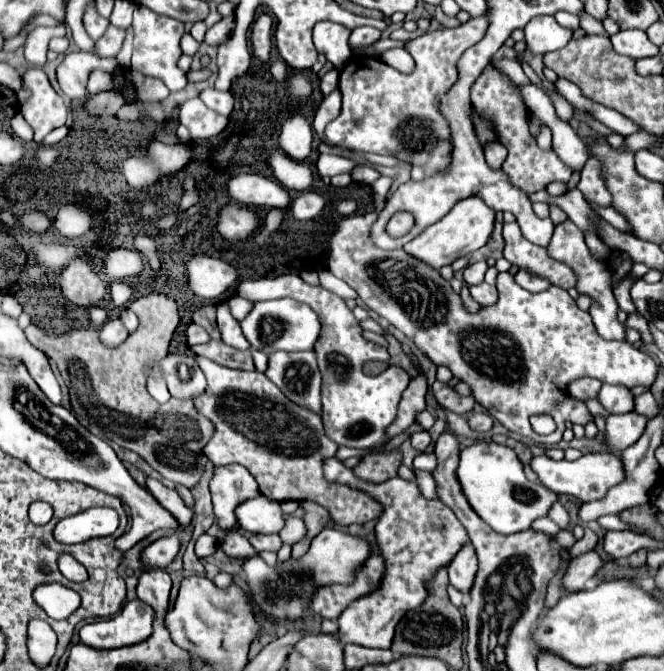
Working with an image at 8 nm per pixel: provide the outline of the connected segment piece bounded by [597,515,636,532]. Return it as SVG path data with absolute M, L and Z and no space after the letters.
M606 515L600 517L597 522L605 529L609 530L631 530L636 532L636 528L625 524L622 520L619 519L616 515Z

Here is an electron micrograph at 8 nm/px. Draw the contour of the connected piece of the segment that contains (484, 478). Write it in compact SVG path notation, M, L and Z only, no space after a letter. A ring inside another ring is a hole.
M473 442L459 454L457 480L471 508L499 534L515 534L531 528L531 522L545 516L549 506L557 500L557 494L537 486L525 478L523 464L517 454L503 444L495 442Z

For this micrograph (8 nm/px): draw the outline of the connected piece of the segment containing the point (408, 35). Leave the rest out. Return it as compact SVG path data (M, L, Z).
M399 28L391 33L389 36L390 39L393 40L400 40L400 41L406 41L406 40L413 40L415 38L418 38L419 36L422 36L425 34L422 30L415 30L413 32L408 32L404 28Z

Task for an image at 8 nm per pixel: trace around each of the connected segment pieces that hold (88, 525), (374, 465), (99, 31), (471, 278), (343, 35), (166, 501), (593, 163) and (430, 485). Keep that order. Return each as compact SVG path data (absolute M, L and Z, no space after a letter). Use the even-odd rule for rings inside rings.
M89 508L61 520L53 534L63 544L77 544L95 536L109 536L117 530L117 524L119 516L113 508Z
M393 448L389 452L369 452L365 454L359 464L353 468L353 472L357 474L357 478L365 480L365 482L385 482L387 478L397 476L397 468L403 462L403 454Z
M89 6L87 12L85 12L85 18L83 18L83 24L85 24L85 30L89 32L89 36L91 36L93 40L99 40L99 38L105 34L105 30L107 30L109 20L101 18L101 16L97 14L95 6Z
M475 262L475 264L469 264L465 270L463 270L463 276L465 276L465 284L481 284L483 282L483 276L485 276L485 270L487 270L487 264L485 262Z
M317 22L313 28L313 42L317 52L323 54L337 70L341 70L353 54L349 48L349 34L349 28L335 22Z
M147 476L145 480L147 480L147 490L159 500L159 504L161 504L163 508L167 508L167 510L179 520L181 530L185 530L187 524L189 524L191 518L193 518L193 510L185 506L185 502L181 500L181 496L179 496L173 488L167 488L163 482L159 482L159 480L155 480L155 478L149 478L149 476Z
M589 158L585 162L581 170L581 182L577 184L577 188L589 202L594 202L597 206L612 205L612 196L605 186L605 170L597 158Z
M413 468L413 472L415 472L415 480L417 480L417 486L419 486L421 494L423 494L425 498L437 498L437 494L435 494L435 480L433 480L433 476L431 476L429 472L415 470L415 468Z

